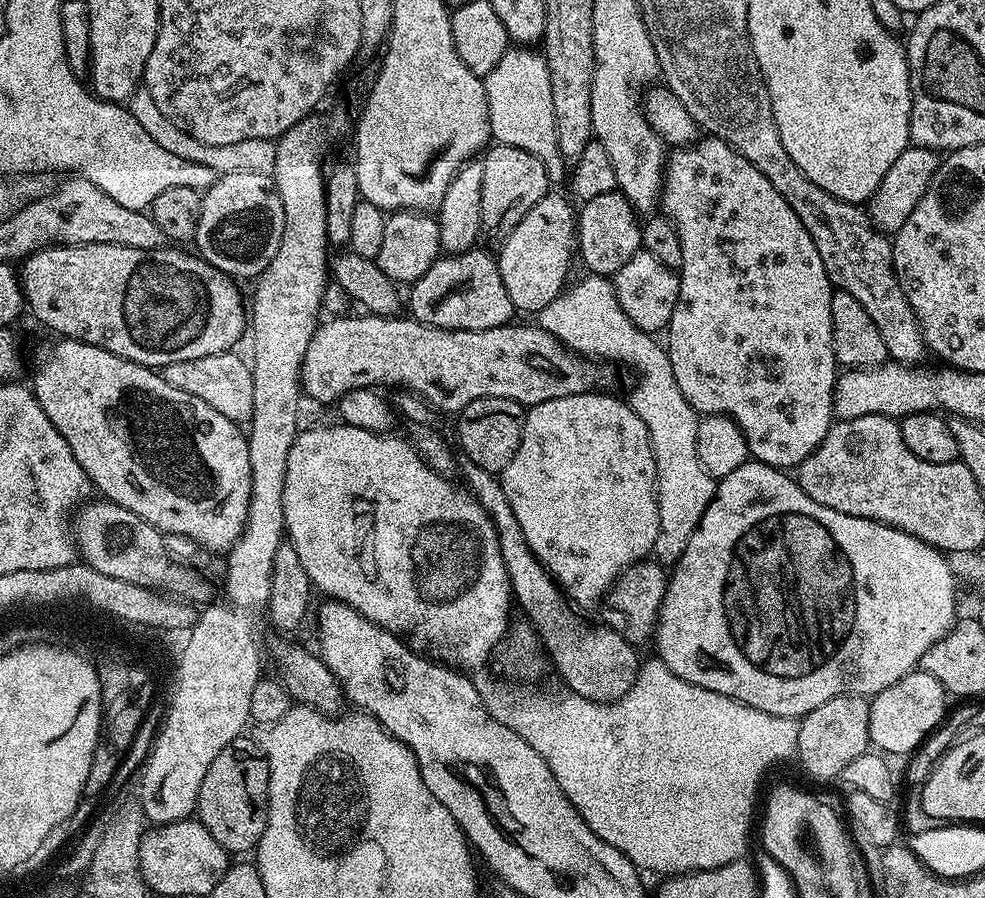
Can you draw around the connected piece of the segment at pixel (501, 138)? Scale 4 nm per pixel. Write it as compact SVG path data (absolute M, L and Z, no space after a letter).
M526 46L509 47L497 66L484 78L491 137L499 144L517 146L534 154L547 172L549 183L556 184L568 174L554 130L553 98L549 70L543 55Z

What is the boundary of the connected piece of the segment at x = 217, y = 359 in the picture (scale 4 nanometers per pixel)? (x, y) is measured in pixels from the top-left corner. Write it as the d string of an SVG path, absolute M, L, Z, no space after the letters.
M231 351L210 354L206 358L190 358L187 362L170 362L162 369L162 375L170 386L186 390L186 394L194 394L194 398L202 398L202 402L206 402L206 406L214 406L218 414L226 414L226 418L237 422L248 422L254 410L252 370L236 355L235 351Z

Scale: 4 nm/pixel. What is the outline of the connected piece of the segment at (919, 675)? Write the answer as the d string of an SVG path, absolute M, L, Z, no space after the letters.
M919 670L907 672L901 680L894 682L894 686L886 686L886 690L871 697L869 745L889 757L907 757L916 752L945 719L944 700L946 701L944 687L938 678L934 678L934 674Z

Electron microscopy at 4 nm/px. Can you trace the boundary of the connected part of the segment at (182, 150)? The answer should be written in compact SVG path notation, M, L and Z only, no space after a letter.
M143 90L136 91L126 102L126 107L134 118L138 118L138 123L142 125L142 130L162 146L164 152L178 154L178 158L186 158L186 162L198 162L198 166L210 166L220 176L226 174L262 174L272 176L276 171L276 140L266 138L245 138L242 142L230 142L230 146L206 146L206 142L198 142L186 130L178 130L162 110L154 103L154 98Z

